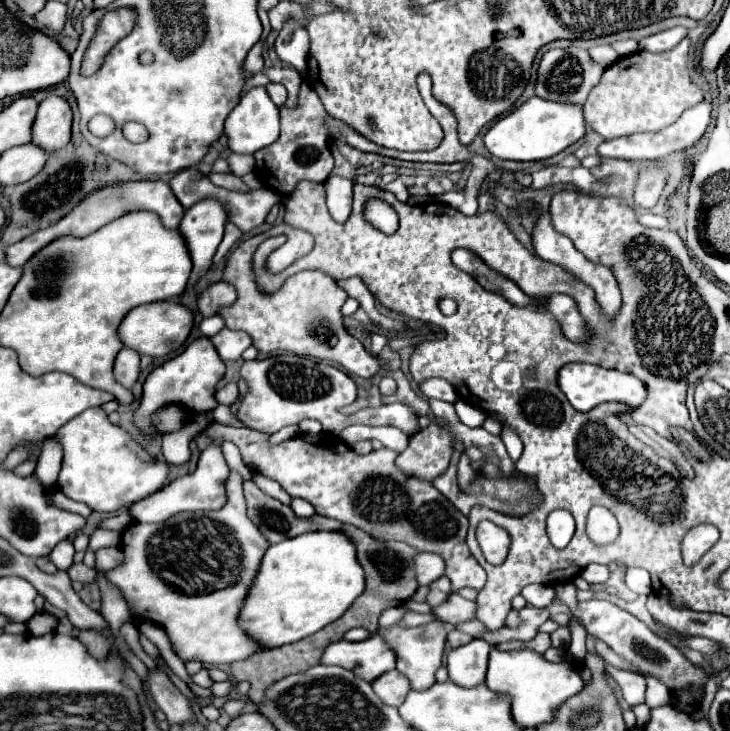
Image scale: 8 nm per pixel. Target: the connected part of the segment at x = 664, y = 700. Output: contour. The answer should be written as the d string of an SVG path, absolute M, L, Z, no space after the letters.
M646 675L646 681L648 681L648 689L646 689L646 703L648 703L650 707L670 705L670 699L672 699L670 689L668 689L664 683L660 683L660 681L656 681L656 679L652 679L652 677L648 677L648 675Z

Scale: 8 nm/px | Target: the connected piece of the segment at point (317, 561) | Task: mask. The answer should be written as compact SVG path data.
M340 531L304 533L280 541L276 545L270 545L270 549L264 553L258 573L252 581L252 587L248 589L244 605L238 613L240 615L238 625L262 649L276 649L288 643L296 643L304 637L310 637L328 623L336 621L362 591L364 591L364 571L356 561L356 549L348 541L348 537L344 537Z

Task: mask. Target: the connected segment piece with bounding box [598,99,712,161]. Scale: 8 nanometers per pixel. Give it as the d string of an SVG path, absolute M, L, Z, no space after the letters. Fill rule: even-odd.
M704 99L702 103L686 109L680 119L668 127L664 127L662 131L656 131L656 133L634 133L634 135L628 135L628 137L618 137L618 139L610 139L610 141L604 141L600 147L598 147L598 155L600 157L614 157L614 159L634 159L634 161L644 161L644 159L662 159L670 153L676 153L676 151L684 151L688 147L692 147L706 131L708 123L710 123L710 113L712 113L712 103L708 99Z

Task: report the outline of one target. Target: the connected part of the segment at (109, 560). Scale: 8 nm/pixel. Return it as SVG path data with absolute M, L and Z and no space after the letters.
M104 547L96 551L96 569L98 571L108 571L114 569L116 565L120 565L120 561L124 559L122 549L120 547Z

